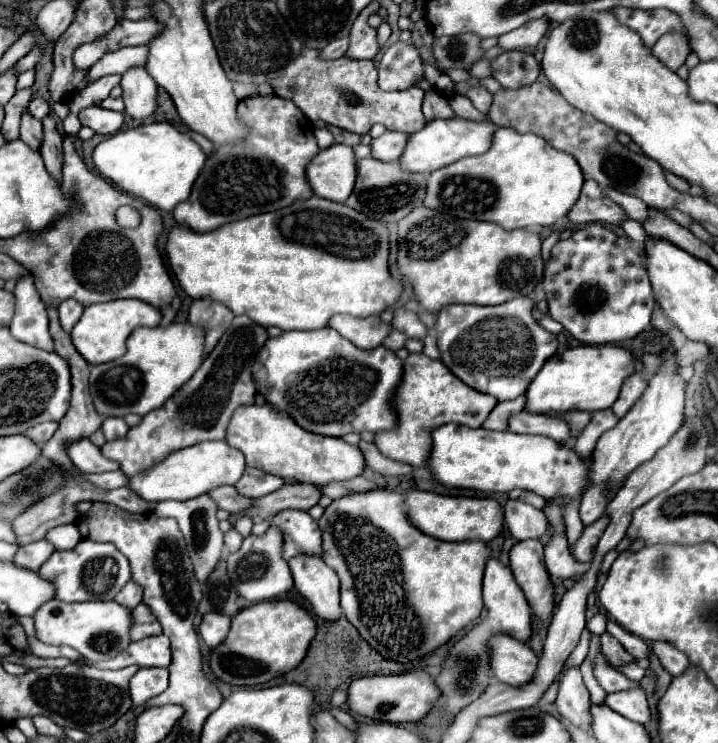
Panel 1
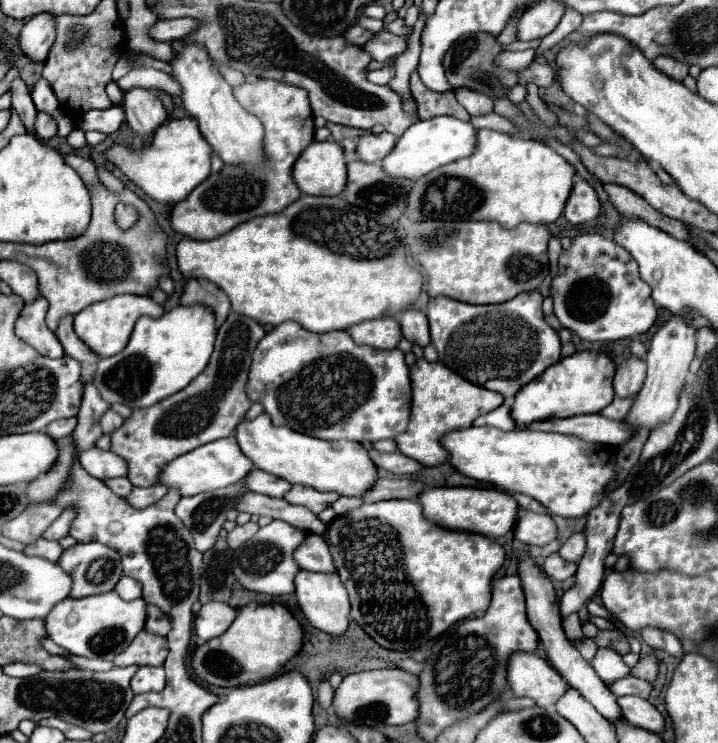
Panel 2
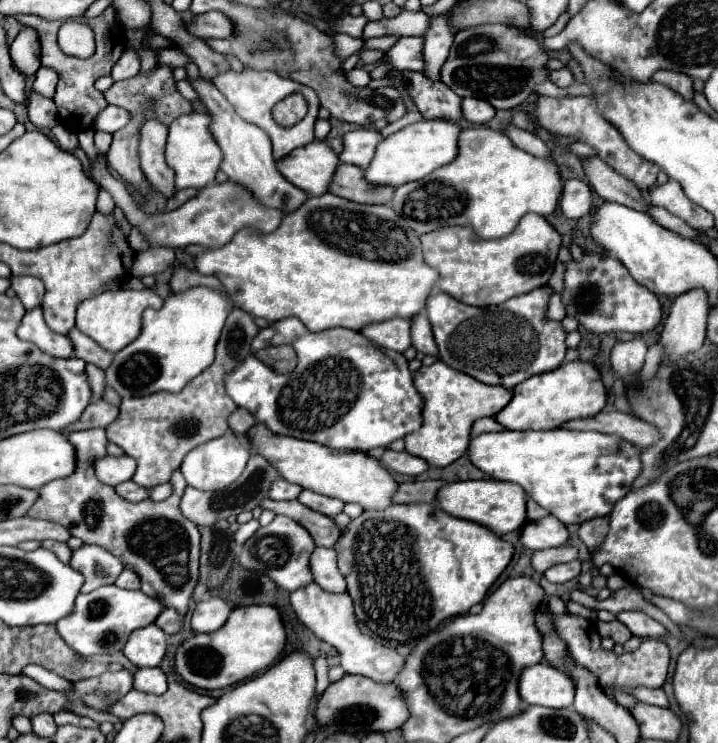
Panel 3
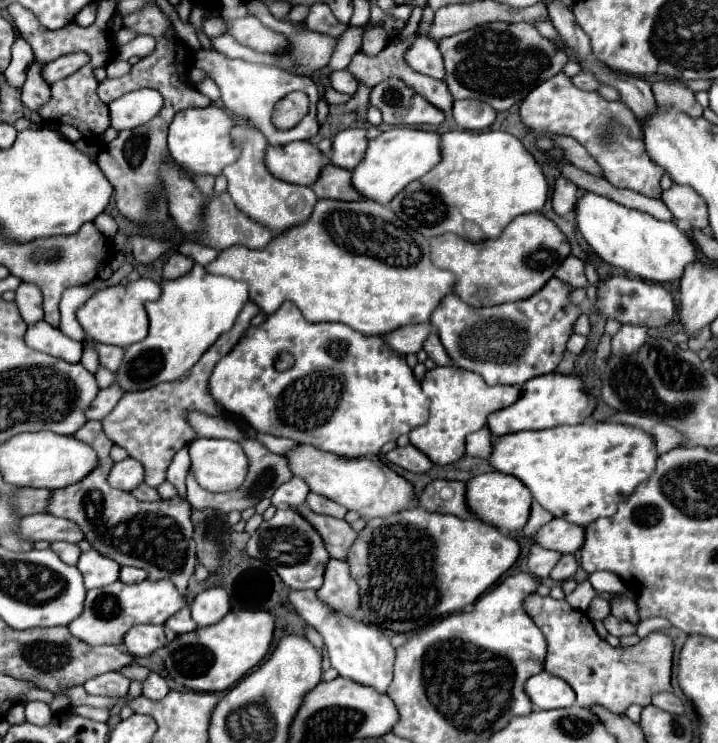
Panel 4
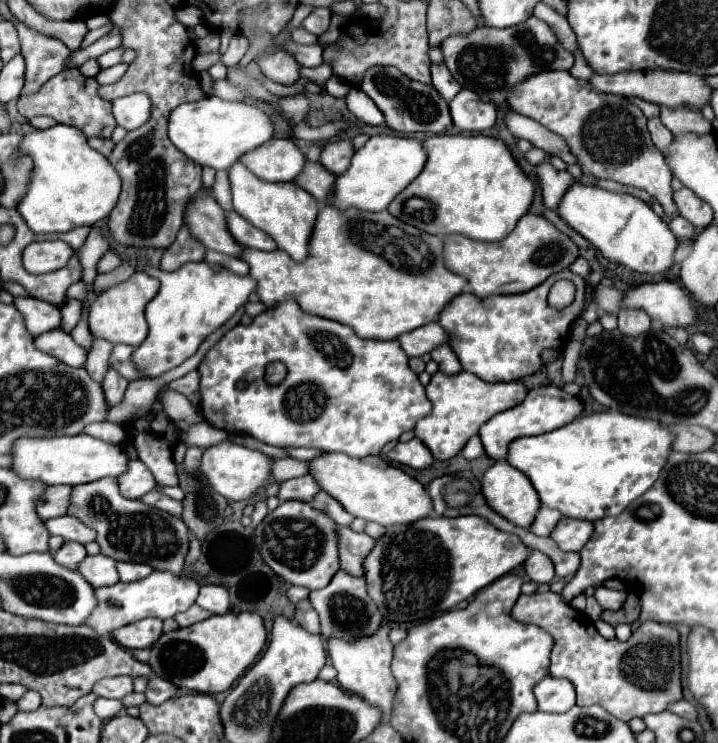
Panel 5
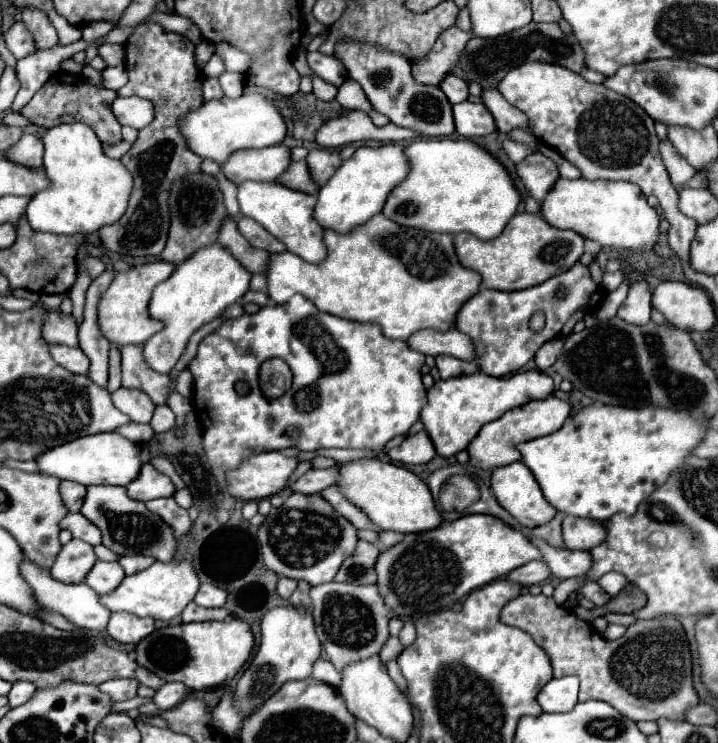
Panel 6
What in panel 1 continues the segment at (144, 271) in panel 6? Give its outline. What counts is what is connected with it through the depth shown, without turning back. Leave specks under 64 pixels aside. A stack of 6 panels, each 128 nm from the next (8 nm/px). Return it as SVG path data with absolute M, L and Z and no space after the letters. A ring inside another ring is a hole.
M110 300L110 302L88 306L84 310L82 318L78 320L78 324L72 328L70 336L72 336L76 350L82 354L82 358L88 364L102 364L102 362L110 362L110 360L124 356L126 338L132 334L134 328L138 328L138 326L154 328L154 326L160 324L160 320L162 320L160 310L154 308L148 302L142 302L142 300Z

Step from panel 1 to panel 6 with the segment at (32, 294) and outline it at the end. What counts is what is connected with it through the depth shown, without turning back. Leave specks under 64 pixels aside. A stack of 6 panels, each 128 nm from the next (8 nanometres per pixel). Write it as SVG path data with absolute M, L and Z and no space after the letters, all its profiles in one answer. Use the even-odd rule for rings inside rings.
M50 346L50 356L66 370L74 374L86 374L90 360L84 356L80 348L68 348L68 346Z

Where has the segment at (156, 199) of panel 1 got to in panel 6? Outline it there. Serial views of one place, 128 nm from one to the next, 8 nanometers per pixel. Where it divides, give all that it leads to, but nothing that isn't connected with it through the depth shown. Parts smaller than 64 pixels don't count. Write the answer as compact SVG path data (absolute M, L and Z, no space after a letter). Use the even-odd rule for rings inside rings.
M248 92L238 98L224 96L220 100L204 102L200 108L182 116L178 128L194 154L198 154L200 158L214 160L220 166L236 150L274 146L280 144L286 136L286 124L282 120L282 114L272 106L270 100L256 92Z

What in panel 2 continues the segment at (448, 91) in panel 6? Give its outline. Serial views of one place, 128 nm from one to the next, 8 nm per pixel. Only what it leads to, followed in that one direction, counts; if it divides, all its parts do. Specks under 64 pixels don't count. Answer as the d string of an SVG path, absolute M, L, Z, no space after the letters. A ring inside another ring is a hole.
M380 30L364 44L364 50L378 62L390 62L406 50L406 38L390 34L388 30Z

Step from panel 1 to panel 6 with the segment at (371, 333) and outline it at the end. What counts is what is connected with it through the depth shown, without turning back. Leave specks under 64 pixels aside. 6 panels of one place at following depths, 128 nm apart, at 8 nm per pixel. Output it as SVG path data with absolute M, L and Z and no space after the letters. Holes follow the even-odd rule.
M426 328L424 332L416 332L416 336L410 336L406 342L412 350L422 354L450 354L462 360L474 360L472 340L456 328L450 328L448 332L432 332L432 328Z

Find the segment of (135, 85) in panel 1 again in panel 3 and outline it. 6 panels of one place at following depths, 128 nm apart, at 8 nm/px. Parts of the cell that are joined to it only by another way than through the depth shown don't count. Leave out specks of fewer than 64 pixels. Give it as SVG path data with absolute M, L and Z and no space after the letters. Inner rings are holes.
M144 120L140 126L140 166L152 186L166 198L174 196L174 172L164 160L168 126Z

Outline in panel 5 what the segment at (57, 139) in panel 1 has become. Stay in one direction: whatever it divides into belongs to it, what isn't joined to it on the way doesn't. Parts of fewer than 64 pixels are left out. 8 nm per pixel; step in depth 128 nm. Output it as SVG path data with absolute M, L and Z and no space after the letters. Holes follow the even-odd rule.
M20 22L16 24L16 28L20 36L22 56L26 60L22 94L36 94L46 80L64 70L64 62L68 60L70 50L60 44L60 40L42 36Z

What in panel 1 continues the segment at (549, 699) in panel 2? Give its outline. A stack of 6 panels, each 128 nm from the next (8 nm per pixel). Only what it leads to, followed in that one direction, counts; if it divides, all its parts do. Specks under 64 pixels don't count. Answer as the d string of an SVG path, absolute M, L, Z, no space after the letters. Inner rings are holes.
M496 634L488 640L490 670L496 680L522 686L532 680L538 658L526 642L520 642L508 634Z

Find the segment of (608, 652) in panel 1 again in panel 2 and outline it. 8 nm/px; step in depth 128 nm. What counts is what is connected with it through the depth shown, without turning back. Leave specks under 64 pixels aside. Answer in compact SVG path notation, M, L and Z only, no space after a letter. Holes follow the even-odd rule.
M616 628L616 630L600 630L594 640L596 640L598 648L612 648L620 656L624 656L624 654L630 652L626 636L624 636L624 632L620 628Z

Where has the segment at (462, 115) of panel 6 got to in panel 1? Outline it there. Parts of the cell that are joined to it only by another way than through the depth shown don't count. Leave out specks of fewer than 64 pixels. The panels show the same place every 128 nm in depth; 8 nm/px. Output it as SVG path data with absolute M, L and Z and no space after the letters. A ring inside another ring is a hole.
M474 86L466 96L472 100L472 104L474 104L482 114L486 114L486 112L490 110L492 94L490 94L486 88L482 88L482 86Z

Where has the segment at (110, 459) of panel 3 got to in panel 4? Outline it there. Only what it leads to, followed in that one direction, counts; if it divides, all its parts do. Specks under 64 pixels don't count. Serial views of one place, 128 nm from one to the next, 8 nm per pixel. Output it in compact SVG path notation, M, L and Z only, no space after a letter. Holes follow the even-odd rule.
M126 458L122 462L116 462L108 474L108 484L112 488L118 490L126 490L130 492L132 488L136 488L140 482L144 482L144 468L138 460L134 458Z

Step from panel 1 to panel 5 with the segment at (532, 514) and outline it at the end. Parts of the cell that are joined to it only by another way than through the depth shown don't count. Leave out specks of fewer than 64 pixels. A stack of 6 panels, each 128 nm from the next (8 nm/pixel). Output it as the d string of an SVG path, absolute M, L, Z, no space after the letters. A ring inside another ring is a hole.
M560 518L552 530L552 540L566 552L580 552L580 548L592 536L592 524L586 520Z

